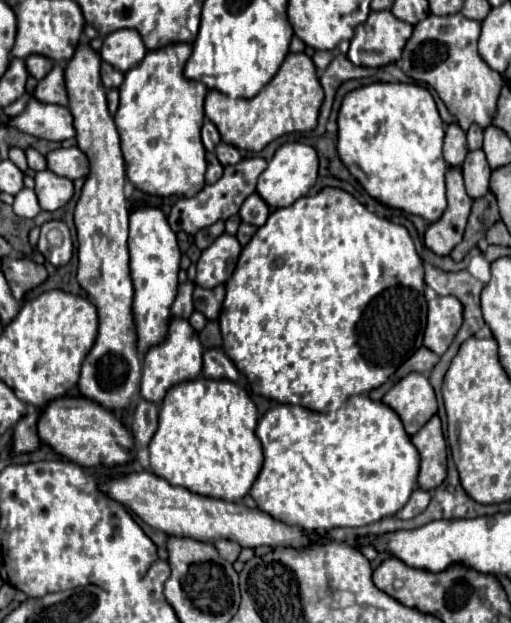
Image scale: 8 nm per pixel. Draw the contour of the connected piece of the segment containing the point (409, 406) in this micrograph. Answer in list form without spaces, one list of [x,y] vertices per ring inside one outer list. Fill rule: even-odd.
[[[409,373],[409,377],[403,377],[385,393],[383,403],[401,417],[409,435],[415,435],[437,413],[435,391],[429,379],[421,373]]]

